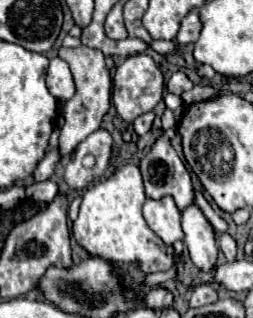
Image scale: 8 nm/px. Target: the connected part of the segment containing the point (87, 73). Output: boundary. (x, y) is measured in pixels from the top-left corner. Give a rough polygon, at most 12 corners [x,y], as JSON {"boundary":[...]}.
{"boundary":[[60,47],[76,93],[64,103],[60,155],[102,125],[112,79],[104,55]]}

